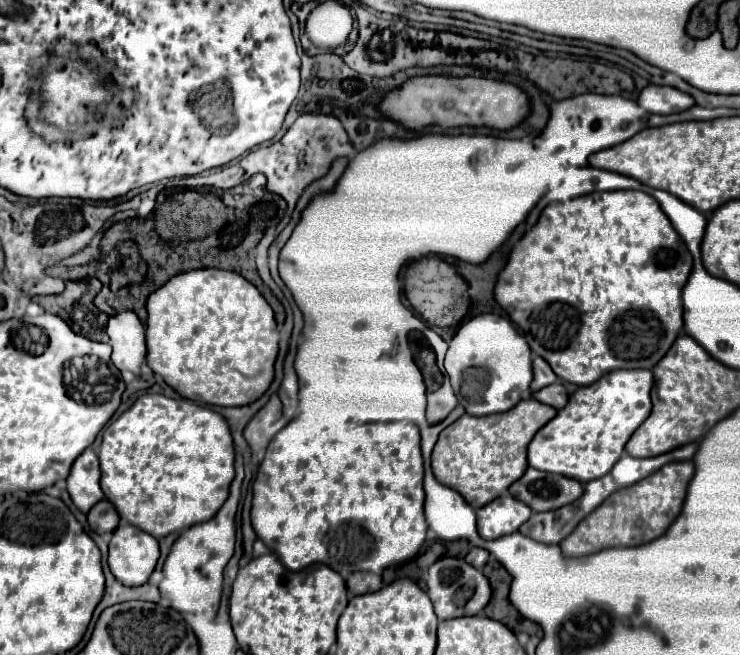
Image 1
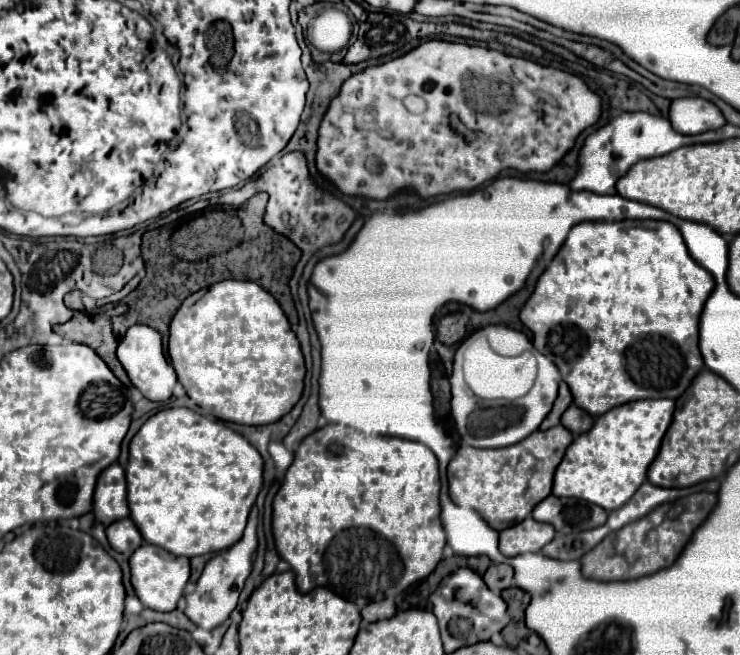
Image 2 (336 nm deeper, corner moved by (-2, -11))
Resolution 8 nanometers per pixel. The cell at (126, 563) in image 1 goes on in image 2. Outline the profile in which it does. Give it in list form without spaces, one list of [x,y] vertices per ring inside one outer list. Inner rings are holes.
[[[144,543],[132,557],[130,557],[130,569],[132,569],[132,585],[138,595],[138,599],[154,611],[174,611],[178,607],[180,597],[184,595],[184,587],[190,579],[190,559],[188,557],[176,557],[156,545]]]

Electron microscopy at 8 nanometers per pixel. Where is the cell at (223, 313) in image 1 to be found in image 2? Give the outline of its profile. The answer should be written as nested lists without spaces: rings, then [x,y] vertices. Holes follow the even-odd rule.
[[[228,279],[190,295],[172,317],[168,355],[188,397],[200,409],[210,411],[222,421],[240,425],[276,423],[286,413],[290,413],[304,391],[306,365],[296,333],[290,329],[284,311],[278,309],[278,301],[252,281]]]

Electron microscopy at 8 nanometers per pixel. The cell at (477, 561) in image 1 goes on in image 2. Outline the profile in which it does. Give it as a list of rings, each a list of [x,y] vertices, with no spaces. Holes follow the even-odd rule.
[[[490,565],[488,571],[484,573],[484,579],[486,579],[486,585],[494,591],[494,593],[500,593],[504,589],[508,589],[512,585],[512,579],[514,579],[514,569],[510,565]]]

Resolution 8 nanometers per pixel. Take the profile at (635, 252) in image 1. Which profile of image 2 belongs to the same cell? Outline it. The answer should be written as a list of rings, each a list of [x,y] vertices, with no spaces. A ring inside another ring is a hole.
[[[626,219],[626,221],[612,221],[612,223],[590,221],[590,223],[578,223],[576,227],[570,229],[562,249],[552,259],[550,267],[542,273],[532,297],[526,301],[524,309],[520,311],[520,319],[534,333],[534,339],[532,339],[534,347],[542,355],[552,359],[554,365],[558,365],[562,379],[566,381],[566,385],[572,391],[574,403],[578,407],[582,407],[584,411],[590,411],[590,415],[600,417],[600,415],[604,415],[606,411],[610,411],[618,405],[638,401],[638,399],[658,399],[658,397],[678,399],[688,389],[692,379],[704,367],[704,361],[702,361],[702,355],[700,355],[700,349],[698,349],[698,325],[700,325],[700,313],[702,313],[704,303],[706,303],[708,295],[712,293],[712,289],[714,289],[714,277],[690,257],[680,231],[672,223],[668,223],[668,221],[648,221],[648,219],[646,221]]]

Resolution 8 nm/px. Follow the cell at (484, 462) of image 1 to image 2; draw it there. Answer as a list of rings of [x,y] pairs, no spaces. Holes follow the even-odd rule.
[[[558,425],[548,431],[536,431],[514,447],[472,449],[462,445],[448,467],[450,499],[460,507],[478,511],[492,529],[504,531],[526,519],[532,509],[552,493],[554,471],[572,441],[574,435]]]

